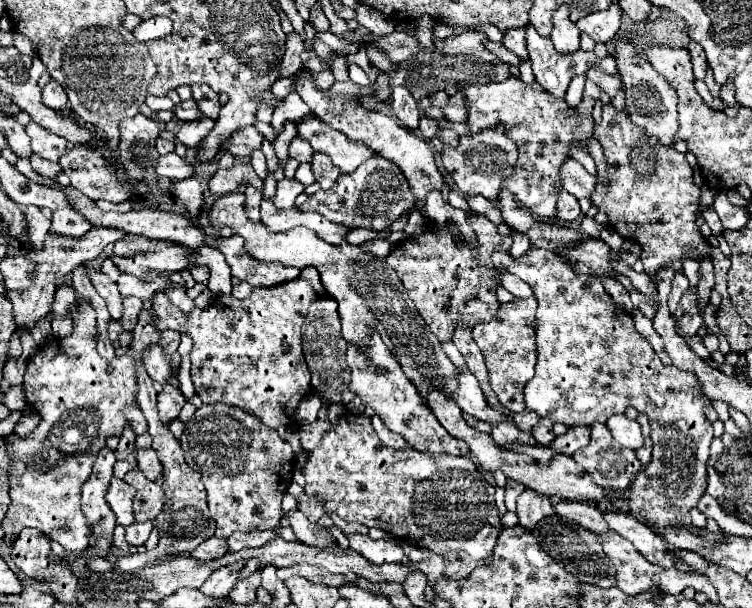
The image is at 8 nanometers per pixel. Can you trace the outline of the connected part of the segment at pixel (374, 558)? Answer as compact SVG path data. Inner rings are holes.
M362 534L348 536L348 540L350 540L350 548L360 552L372 564L400 562L404 558L404 550L400 548L400 544L394 544L394 540L370 540L368 536Z

